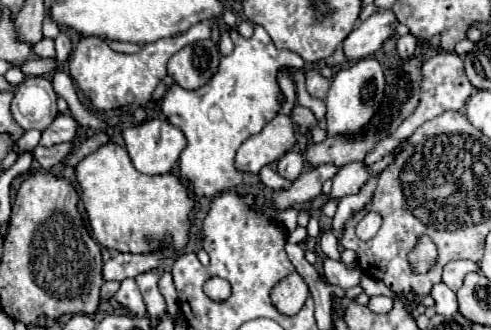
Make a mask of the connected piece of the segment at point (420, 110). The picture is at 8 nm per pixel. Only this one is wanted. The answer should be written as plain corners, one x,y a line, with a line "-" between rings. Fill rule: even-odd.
437,53
435,57
431,57
431,59
427,59
425,63
423,63
423,67
421,67
421,77
423,77
423,81
421,81
421,99
419,99
419,105
415,107
415,111
395,129
395,133
391,133
391,135
387,135
385,139
381,139
367,155
365,155
365,159
363,159
363,165
373,165
373,163
377,163
379,159
383,159
391,149
395,149
401,141
405,141
419,125
423,125
425,121
429,121
429,119
433,119
433,117
437,117
437,115
441,115
441,113
445,113
445,111
463,111
463,107
465,107
465,103
467,103
467,99
471,97
471,93
473,93
473,85
467,81
467,75
465,75
465,69
463,69
463,61
461,61
461,57
457,55
457,53

